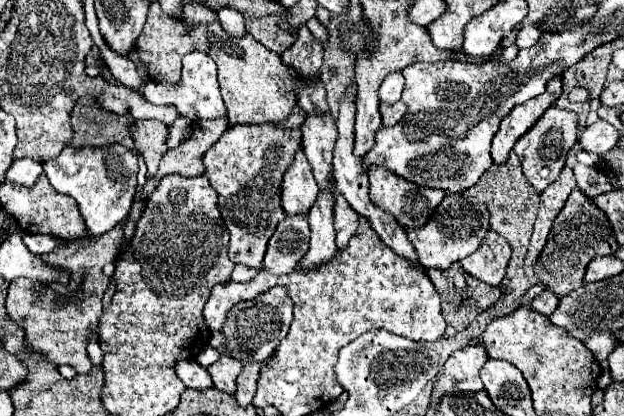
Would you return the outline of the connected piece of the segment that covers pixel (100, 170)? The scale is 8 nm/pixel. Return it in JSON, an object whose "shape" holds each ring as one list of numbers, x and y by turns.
{"shape":[[118,143,104,145,102,151,88,151,88,149,66,149,66,151,72,151,72,153,60,153,54,161,44,163,42,165,44,173,50,181,50,185,56,187,56,191,66,193,76,199,80,215,86,223,86,237,88,239,102,237,104,233,112,231,118,223,122,223,130,211,130,205,134,201,134,193,136,193,136,173,138,173,136,155]]}

